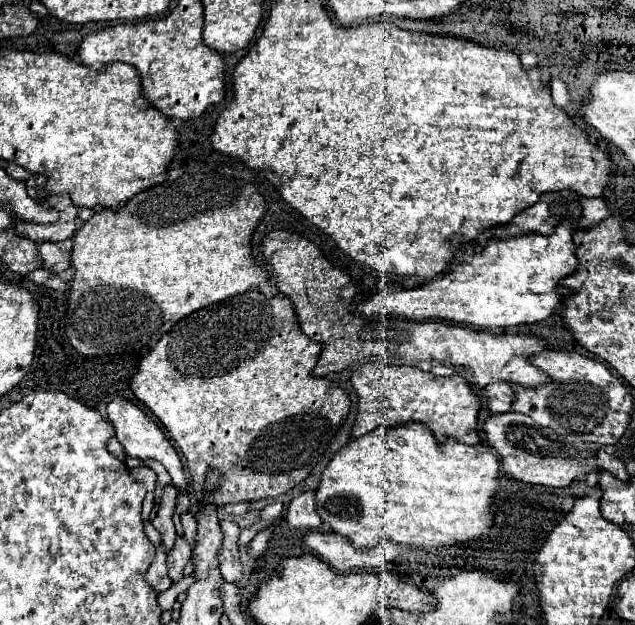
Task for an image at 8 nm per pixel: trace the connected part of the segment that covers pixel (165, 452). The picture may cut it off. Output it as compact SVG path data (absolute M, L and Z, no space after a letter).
M115 398L107 406L107 418L115 424L117 440L125 448L127 456L133 456L133 458L139 458L139 460L157 460L157 462L161 462L165 466L165 470L169 472L169 476L171 476L171 486L177 488L181 494L185 494L185 490L187 490L187 478L185 478L179 454L175 452L175 448L167 440L167 436L161 432L161 428L153 420L149 420L149 416L139 406L131 404L131 402L123 400L123 398Z

